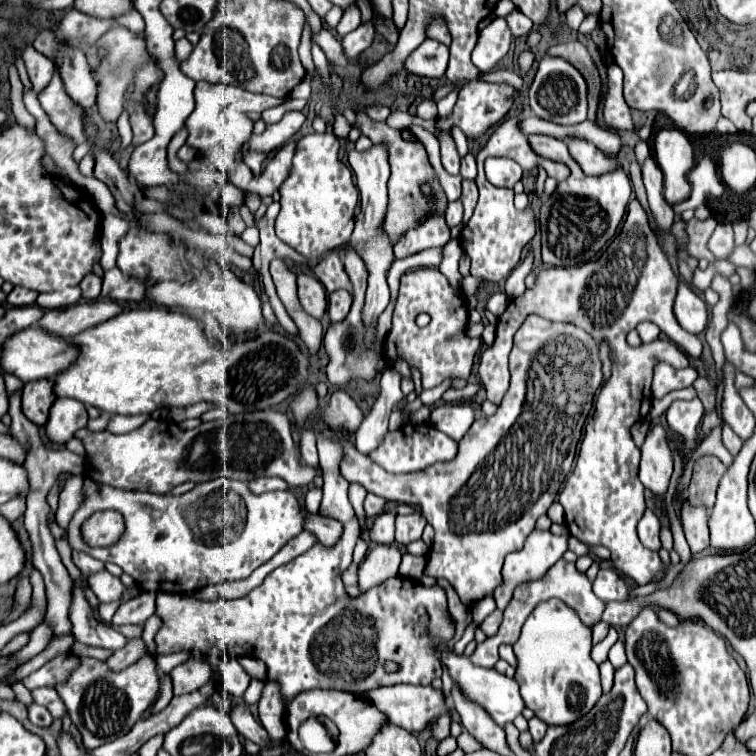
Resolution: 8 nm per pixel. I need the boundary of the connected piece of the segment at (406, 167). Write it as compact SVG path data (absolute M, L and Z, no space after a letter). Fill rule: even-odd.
M356 113L354 127L360 129L361 134L369 137L374 145L388 145L388 163L390 163L392 175L390 175L390 181L388 181L390 203L388 203L388 213L386 213L384 229L388 231L388 235L390 235L392 241L396 241L406 229L414 227L416 221L420 217L424 217L426 213L432 213L432 211L438 213L438 211L446 209L446 195L442 193L442 189L438 185L438 177L432 171L432 165L428 161L424 145L404 141L400 131L392 129L386 123L382 123L382 121L372 121L366 113ZM424 181L432 183L432 187L434 187L434 201L426 201L426 199L420 197L418 185L424 183Z

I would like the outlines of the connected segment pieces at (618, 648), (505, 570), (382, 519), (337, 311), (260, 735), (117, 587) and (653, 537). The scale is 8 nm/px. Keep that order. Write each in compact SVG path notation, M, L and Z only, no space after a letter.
M616 641L616 643L612 645L612 649L610 649L610 653L608 653L608 659L610 659L610 663L612 663L616 669L626 663L626 653L624 653L624 643L622 643L622 641Z
M532 531L524 547L510 553L502 567L502 583L494 589L498 609L506 609L512 589L524 581L544 577L544 573L562 557L568 549L568 535L552 535L550 531Z
M382 513L376 517L370 529L372 543L378 545L392 545L394 543L394 513Z
M338 289L328 295L328 317L332 321L342 321L352 305L352 295L346 289Z
M248 703L234 705L232 711L230 711L230 717L232 717L232 723L234 723L234 727L238 729L238 733L242 733L246 739L250 739L250 741L254 741L256 745L260 745L260 749L266 749L268 733L266 733L266 729L252 717Z
M108 571L92 575L90 589L98 597L98 601L120 601L128 591L128 587L118 577L112 577Z
M646 509L646 513L638 521L638 537L644 543L644 547L648 547L652 551L658 551L660 549L658 533L660 533L660 521L650 509Z

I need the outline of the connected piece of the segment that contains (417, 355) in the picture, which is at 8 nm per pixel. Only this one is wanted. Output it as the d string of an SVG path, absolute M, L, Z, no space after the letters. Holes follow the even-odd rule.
M422 267L408 271L400 277L400 289L392 315L392 329L384 341L388 365L404 359L410 367L416 367L422 375L422 387L432 389L444 379L468 379L474 357L482 345L482 339L470 339L468 335L468 305L460 290L455 290L442 275L432 275L430 269ZM430 313L432 321L426 327L414 323L416 315Z

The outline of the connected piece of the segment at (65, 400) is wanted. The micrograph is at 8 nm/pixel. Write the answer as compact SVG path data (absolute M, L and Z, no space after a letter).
M58 397L50 409L50 419L46 423L46 435L52 443L66 443L68 439L74 437L74 431L86 427L88 423L88 415L86 415L86 407L80 405L80 401L72 401L70 397Z

